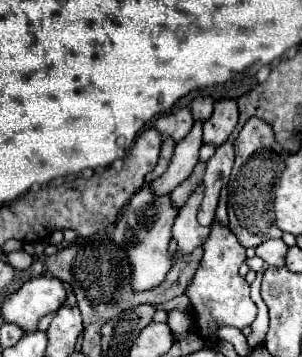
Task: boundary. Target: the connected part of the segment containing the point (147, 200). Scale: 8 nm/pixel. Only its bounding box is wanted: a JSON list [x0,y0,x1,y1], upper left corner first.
[113,188,177,292]

